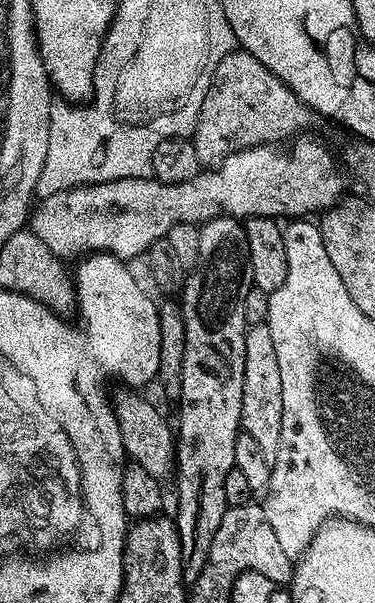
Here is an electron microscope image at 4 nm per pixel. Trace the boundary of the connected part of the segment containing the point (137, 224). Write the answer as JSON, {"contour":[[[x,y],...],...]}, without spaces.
{"contour":[[[311,135],[294,138],[290,146],[292,149],[288,153],[283,150],[286,148],[276,147],[274,144],[254,145],[251,149],[230,153],[217,167],[201,171],[193,179],[185,179],[185,183],[161,183],[156,181],[154,176],[130,177],[57,191],[57,195],[42,198],[34,206],[29,218],[29,228],[37,235],[37,239],[41,239],[41,243],[45,243],[45,247],[49,247],[49,251],[53,251],[53,255],[60,259],[79,259],[84,255],[97,253],[110,253],[112,257],[128,259],[127,257],[142,258],[152,243],[164,240],[177,223],[202,226],[204,221],[212,221],[214,217],[303,219],[308,215],[315,215],[311,213],[319,215],[344,196],[344,174],[337,164],[336,154],[334,157],[325,146],[318,145],[313,138],[307,136]]]}

